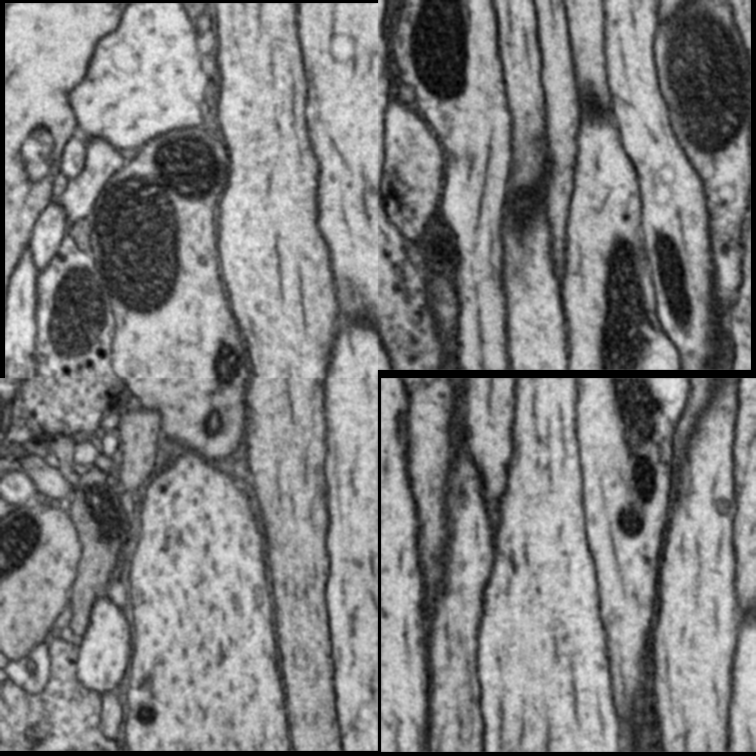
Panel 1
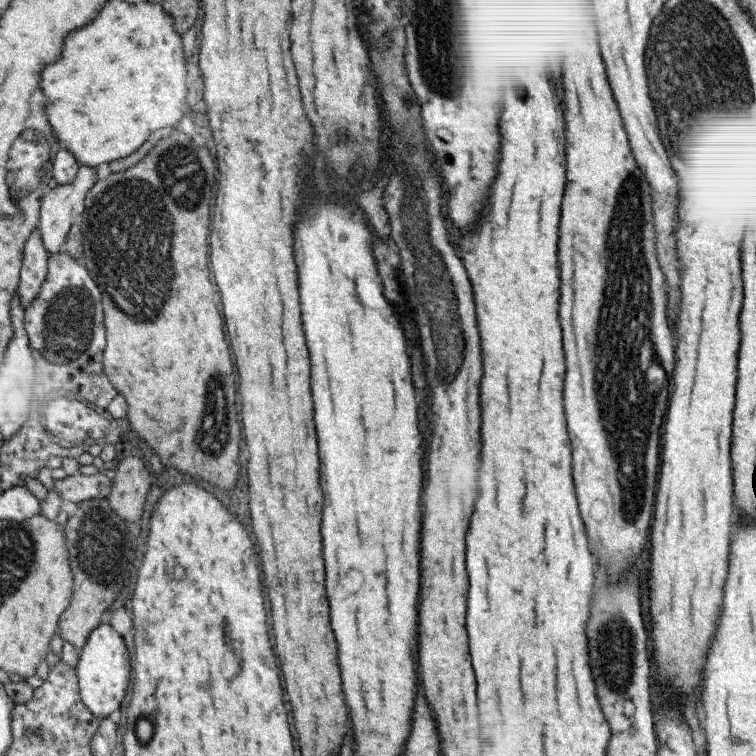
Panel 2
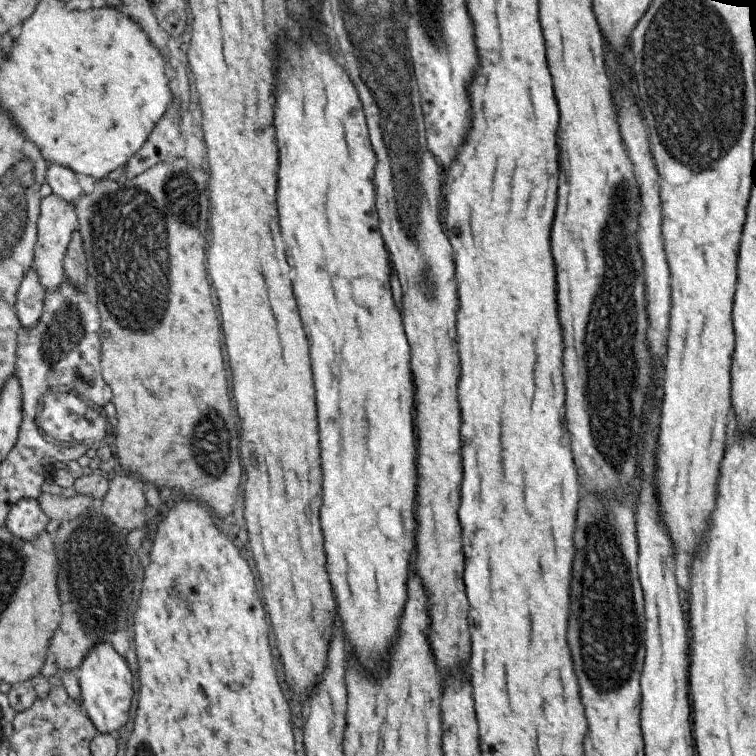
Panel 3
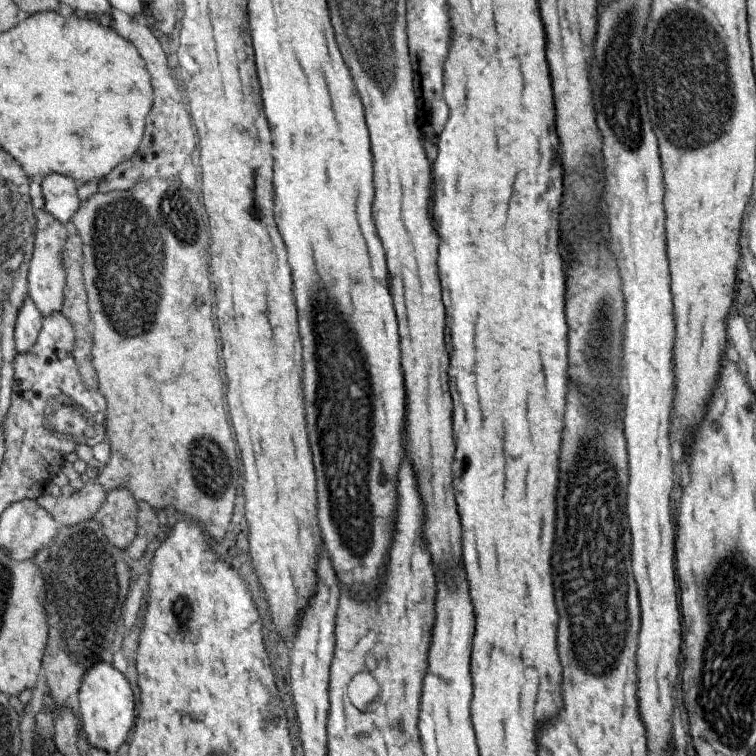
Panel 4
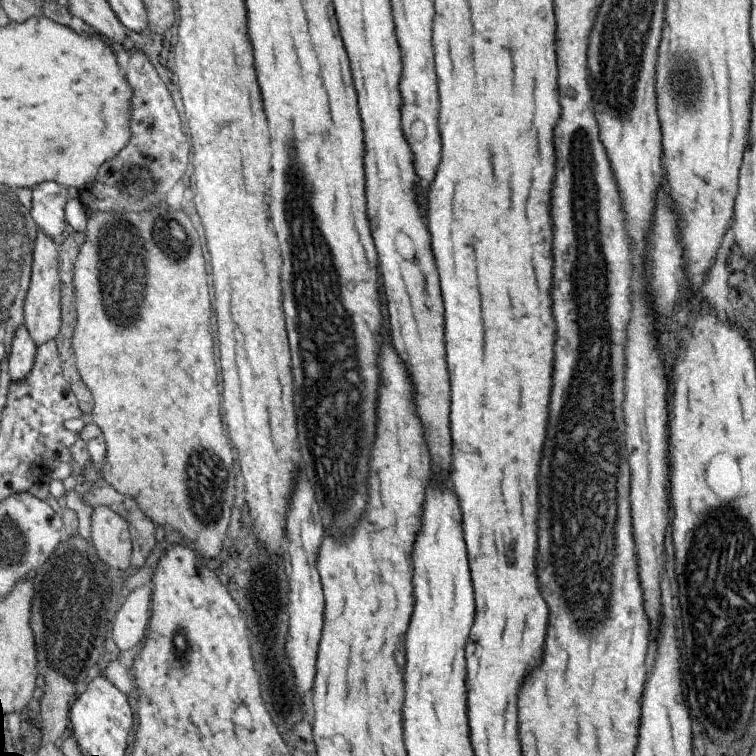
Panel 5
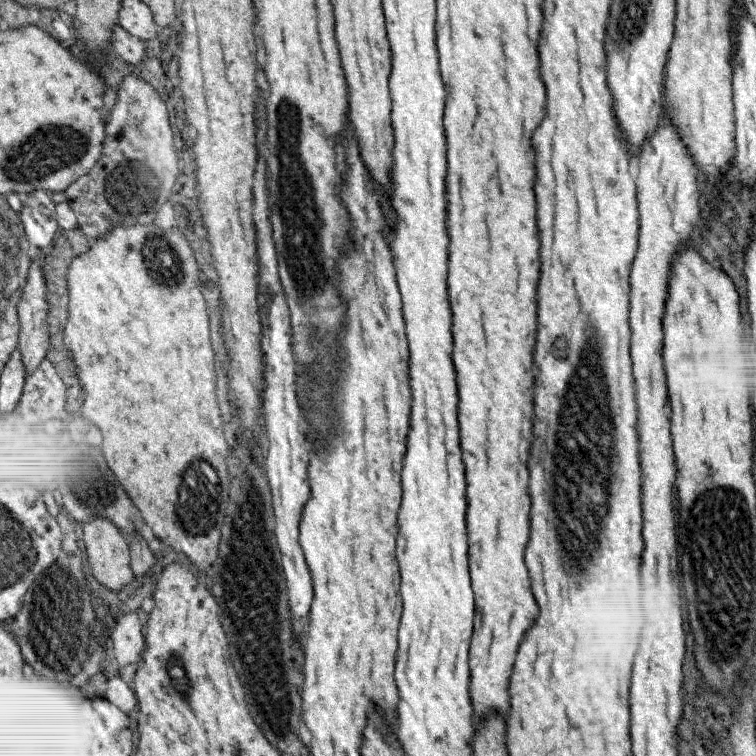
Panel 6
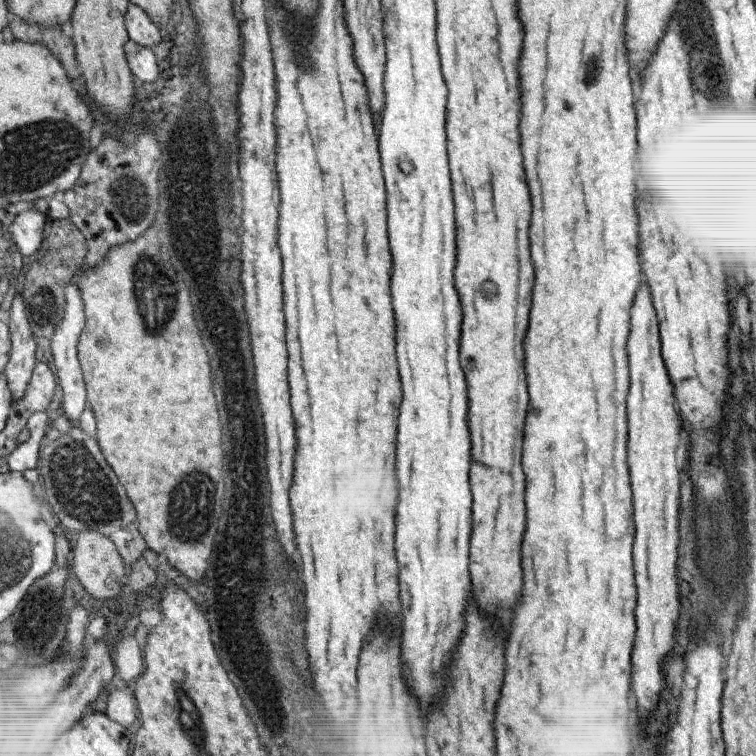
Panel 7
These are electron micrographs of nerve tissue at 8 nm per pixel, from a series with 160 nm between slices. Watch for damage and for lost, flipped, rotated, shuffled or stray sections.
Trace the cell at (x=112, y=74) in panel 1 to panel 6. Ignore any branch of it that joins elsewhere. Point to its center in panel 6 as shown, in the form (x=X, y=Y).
(x=16, y=113)

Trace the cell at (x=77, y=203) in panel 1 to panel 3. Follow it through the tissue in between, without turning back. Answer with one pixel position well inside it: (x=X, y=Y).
(x=58, y=221)

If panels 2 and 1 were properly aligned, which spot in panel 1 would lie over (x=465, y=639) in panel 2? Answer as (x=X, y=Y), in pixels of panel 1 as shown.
(x=468, y=635)

